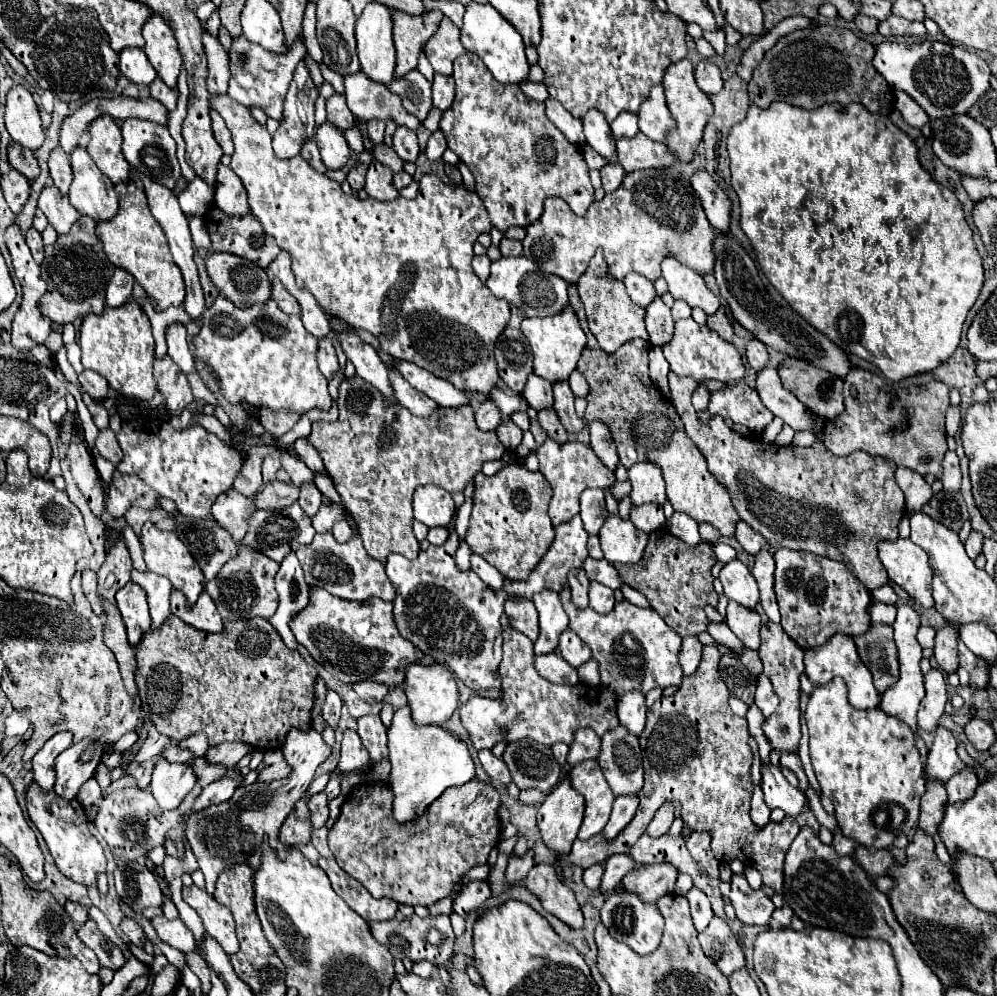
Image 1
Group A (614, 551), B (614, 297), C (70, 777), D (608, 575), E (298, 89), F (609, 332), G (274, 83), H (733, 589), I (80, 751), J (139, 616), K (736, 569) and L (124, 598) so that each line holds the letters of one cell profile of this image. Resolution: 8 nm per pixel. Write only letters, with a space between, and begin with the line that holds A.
A
B F
C I
D
E
G
H K
J L

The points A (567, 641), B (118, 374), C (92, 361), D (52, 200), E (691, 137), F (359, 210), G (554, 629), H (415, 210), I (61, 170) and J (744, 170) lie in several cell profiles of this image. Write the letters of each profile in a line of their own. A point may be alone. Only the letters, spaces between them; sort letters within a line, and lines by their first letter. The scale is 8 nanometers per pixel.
A
B C
D
E
F H
G
I
J

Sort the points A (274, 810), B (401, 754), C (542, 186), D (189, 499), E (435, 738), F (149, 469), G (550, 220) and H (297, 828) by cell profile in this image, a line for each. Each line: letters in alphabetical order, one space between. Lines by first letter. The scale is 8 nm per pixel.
A
B E
C
D F
G
H

